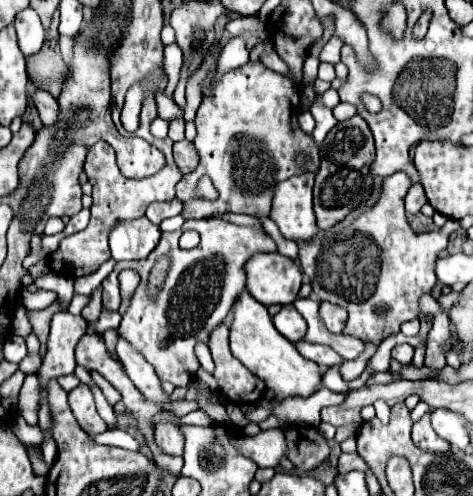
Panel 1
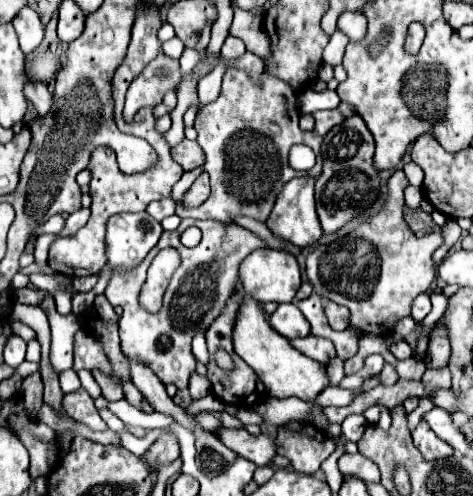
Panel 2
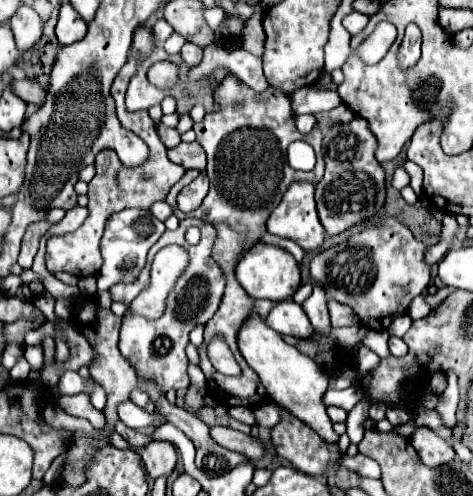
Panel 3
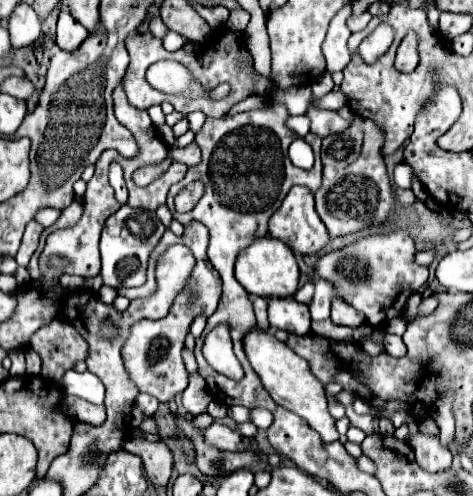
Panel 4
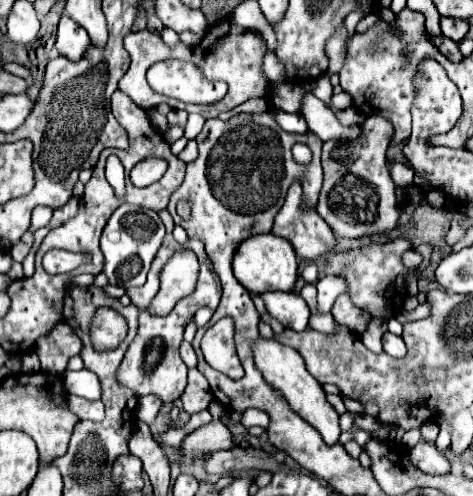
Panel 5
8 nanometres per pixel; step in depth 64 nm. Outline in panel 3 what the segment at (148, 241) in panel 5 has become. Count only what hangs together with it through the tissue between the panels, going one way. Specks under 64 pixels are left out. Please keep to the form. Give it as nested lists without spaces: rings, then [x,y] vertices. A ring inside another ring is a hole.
[[[128,208],[128,210],[112,214],[108,218],[108,222],[106,222],[106,230],[104,230],[102,244],[100,244],[104,264],[102,264],[100,274],[98,274],[98,278],[100,278],[98,280],[98,292],[108,290],[116,282],[132,282],[132,280],[136,280],[136,276],[144,268],[148,250],[158,242],[158,238],[162,236],[164,230],[166,230],[164,224],[158,218],[154,218],[150,214],[150,210]]]

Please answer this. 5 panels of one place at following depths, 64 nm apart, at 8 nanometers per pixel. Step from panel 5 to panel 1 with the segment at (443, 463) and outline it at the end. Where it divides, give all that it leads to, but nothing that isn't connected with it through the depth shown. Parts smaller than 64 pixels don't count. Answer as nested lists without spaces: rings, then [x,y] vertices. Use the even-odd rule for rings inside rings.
[[[414,426],[412,428],[412,440],[422,450],[430,450],[430,452],[450,450],[450,444],[444,438],[440,438],[432,426]]]

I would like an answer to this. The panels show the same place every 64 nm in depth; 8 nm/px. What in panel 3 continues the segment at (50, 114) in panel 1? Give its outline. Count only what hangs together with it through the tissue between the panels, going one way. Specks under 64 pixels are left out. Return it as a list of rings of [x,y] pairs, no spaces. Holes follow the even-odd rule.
[[[16,80],[14,82],[14,92],[24,100],[24,102],[32,102],[32,104],[36,104],[38,108],[44,104],[44,100],[46,100],[46,90],[38,84],[38,82],[34,82],[34,80]]]

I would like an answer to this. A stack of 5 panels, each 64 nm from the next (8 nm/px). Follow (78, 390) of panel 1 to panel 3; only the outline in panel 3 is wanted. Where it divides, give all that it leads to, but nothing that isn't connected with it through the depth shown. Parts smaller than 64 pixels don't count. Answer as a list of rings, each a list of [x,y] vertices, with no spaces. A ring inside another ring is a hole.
[[[74,394],[74,396],[60,396],[58,406],[64,408],[66,414],[70,416],[78,416],[78,418],[86,418],[94,428],[102,430],[106,424],[106,418],[100,410],[96,410],[90,402],[88,394]]]

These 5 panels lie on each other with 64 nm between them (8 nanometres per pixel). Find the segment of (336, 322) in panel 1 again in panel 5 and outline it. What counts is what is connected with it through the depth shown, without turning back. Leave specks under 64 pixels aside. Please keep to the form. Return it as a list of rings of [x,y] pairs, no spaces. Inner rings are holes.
[[[342,294],[342,296],[336,298],[336,302],[332,306],[332,316],[334,316],[334,320],[338,324],[348,326],[356,334],[362,334],[366,330],[368,322],[370,322],[370,314],[368,312],[362,312],[360,308],[356,308],[350,302],[348,294]]]

